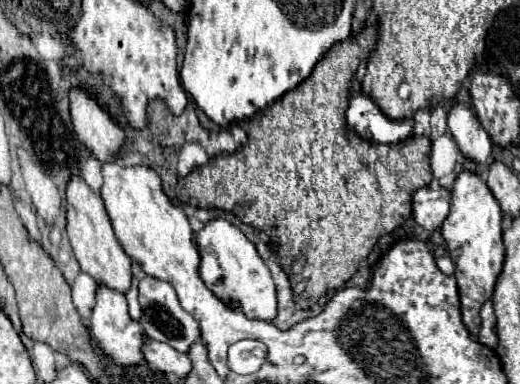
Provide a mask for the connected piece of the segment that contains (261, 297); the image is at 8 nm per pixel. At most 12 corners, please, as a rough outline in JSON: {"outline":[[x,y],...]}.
{"outline":[[223,218],[195,234],[199,274],[249,318],[277,316],[255,244]]}

